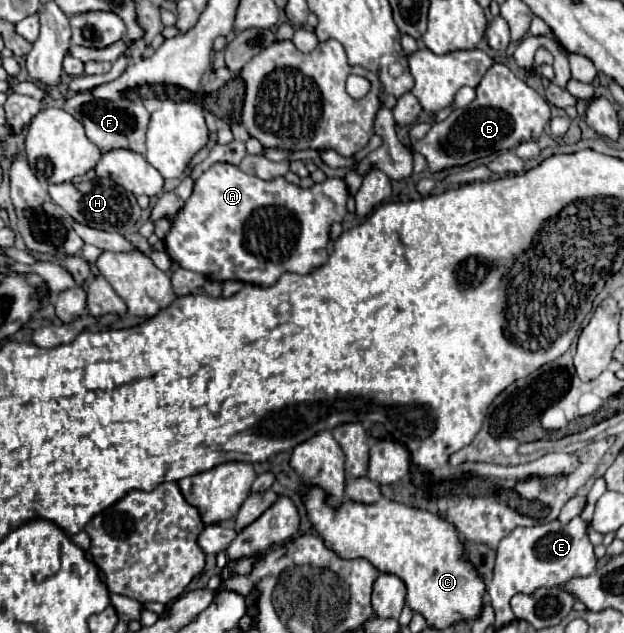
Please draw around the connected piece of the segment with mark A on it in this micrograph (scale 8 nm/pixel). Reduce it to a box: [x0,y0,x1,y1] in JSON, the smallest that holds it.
[165,163,349,285]

